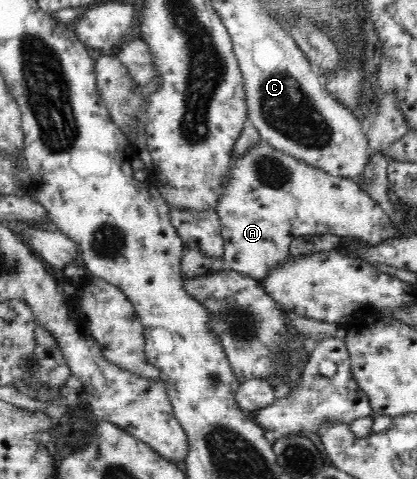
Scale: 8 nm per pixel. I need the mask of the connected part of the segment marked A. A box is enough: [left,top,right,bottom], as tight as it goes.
[217,140,401,281]

